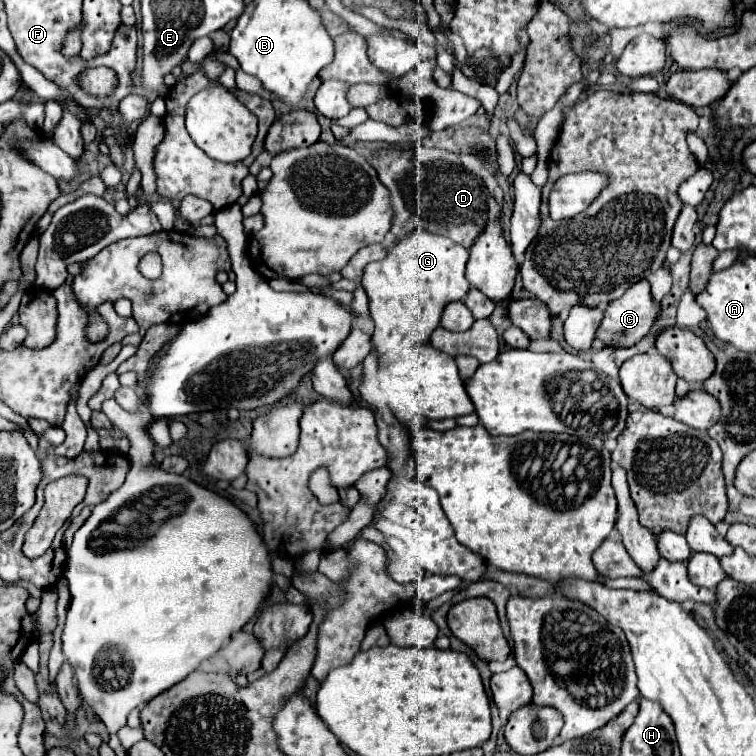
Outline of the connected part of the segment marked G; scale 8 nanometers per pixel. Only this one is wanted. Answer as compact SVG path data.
M416 229L408 237L394 241L386 249L384 259L366 265L362 287L370 299L370 315L374 319L372 343L382 363L394 361L404 349L428 343L428 337L440 325L444 305L464 299L470 289L464 277L466 261L468 251L452 239Z

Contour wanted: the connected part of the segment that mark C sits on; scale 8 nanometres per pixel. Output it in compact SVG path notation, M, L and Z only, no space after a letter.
M638 281L636 285L632 285L632 289L628 289L628 293L624 293L624 297L620 297L608 305L604 319L596 331L596 339L602 341L610 349L632 347L650 331L658 313L660 313L660 307L650 297L648 281Z

